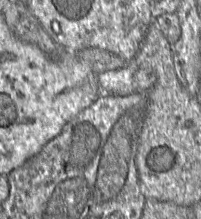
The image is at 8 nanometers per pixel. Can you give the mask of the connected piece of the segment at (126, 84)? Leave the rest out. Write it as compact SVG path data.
M131 60L123 68L98 74L97 79L101 94L128 96L137 92L134 75L138 68L135 60Z

